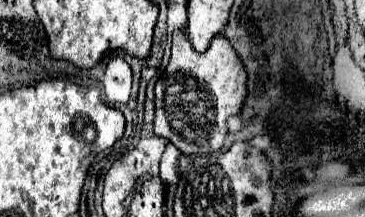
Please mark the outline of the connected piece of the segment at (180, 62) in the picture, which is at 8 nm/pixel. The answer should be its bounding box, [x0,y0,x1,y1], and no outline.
[154,30,248,156]

